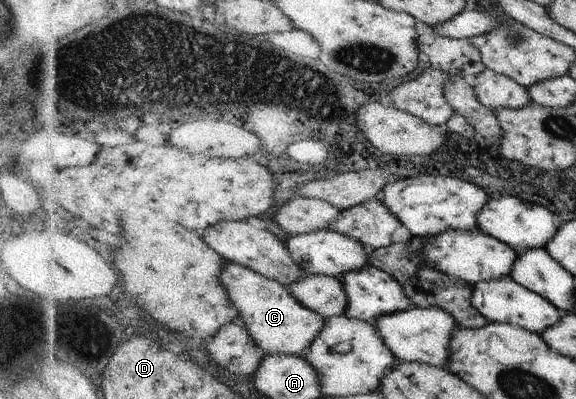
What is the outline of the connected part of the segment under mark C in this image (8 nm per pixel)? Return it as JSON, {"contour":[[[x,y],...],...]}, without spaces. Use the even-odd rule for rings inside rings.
{"contour":[[[226,262],[226,268],[222,270],[222,284],[230,292],[234,306],[241,310],[238,322],[248,328],[256,344],[268,355],[303,356],[327,322],[325,317],[306,308],[281,281],[272,280],[238,262]]]}

